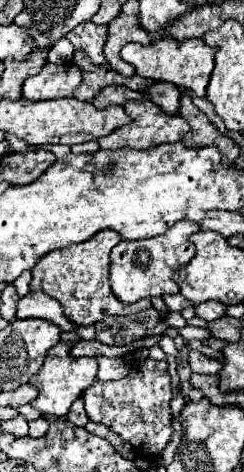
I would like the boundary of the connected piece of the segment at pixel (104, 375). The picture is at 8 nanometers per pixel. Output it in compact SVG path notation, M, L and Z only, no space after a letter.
M96 357L98 361L98 381L112 381L112 379L122 379L124 373L128 373L128 363L122 357L110 359L110 357Z

